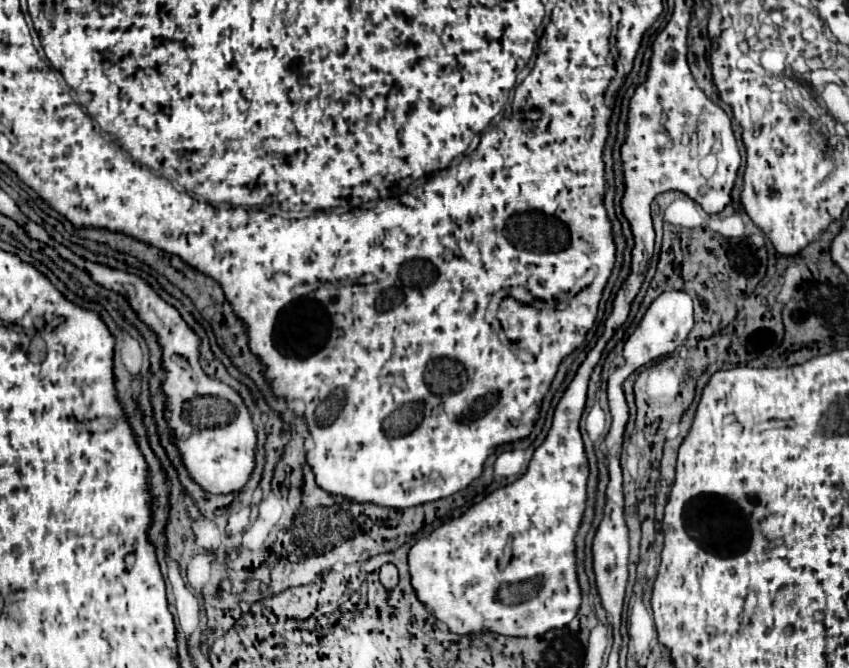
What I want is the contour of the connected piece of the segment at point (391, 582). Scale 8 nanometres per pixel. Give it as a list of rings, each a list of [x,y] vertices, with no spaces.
[[[383,564],[381,566],[381,572],[379,572],[379,578],[381,578],[381,584],[387,588],[387,590],[393,590],[399,582],[397,578],[397,568],[393,564]]]

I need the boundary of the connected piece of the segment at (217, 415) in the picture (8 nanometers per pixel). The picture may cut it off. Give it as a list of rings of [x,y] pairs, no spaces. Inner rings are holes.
[[[29,234],[29,236],[43,244],[49,244],[75,266],[85,268],[97,284],[123,294],[129,300],[129,304],[135,308],[139,318],[147,326],[153,326],[157,334],[161,334],[161,346],[165,346],[165,366],[169,366],[169,382],[165,382],[163,386],[169,398],[167,420],[169,426],[175,430],[177,446],[181,448],[183,462],[189,474],[195,478],[197,484],[203,486],[203,490],[211,494],[227,494],[227,492],[241,490],[251,478],[251,472],[255,468],[257,432],[251,420],[251,412],[245,406],[243,398],[231,386],[209,378],[201,370],[199,336],[187,326],[181,312],[169,302],[165,302],[143,278],[131,272],[113,270],[105,264],[79,258],[63,244],[55,244],[55,240],[49,238],[47,234]]]

